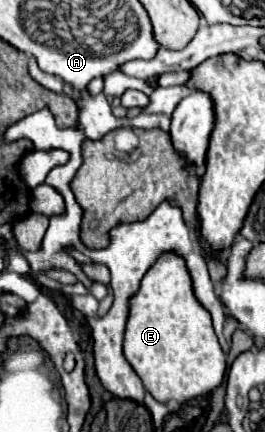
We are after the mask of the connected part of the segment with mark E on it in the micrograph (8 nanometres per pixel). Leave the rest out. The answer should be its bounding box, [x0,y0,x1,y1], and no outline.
[123,253,227,403]

